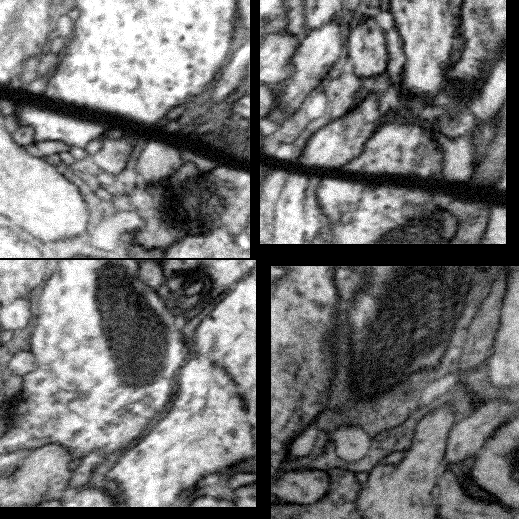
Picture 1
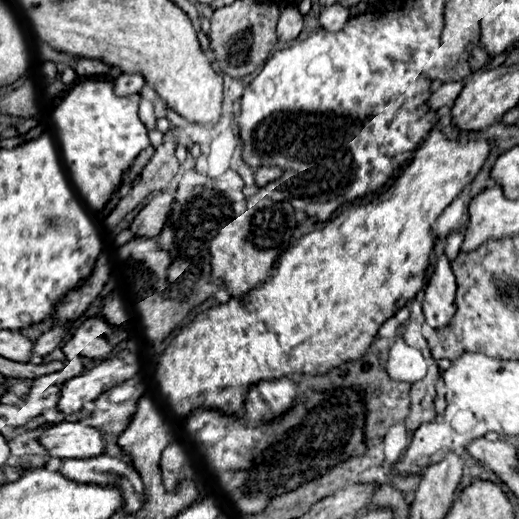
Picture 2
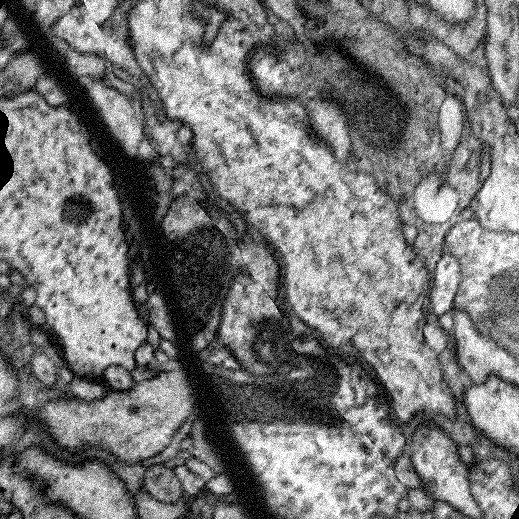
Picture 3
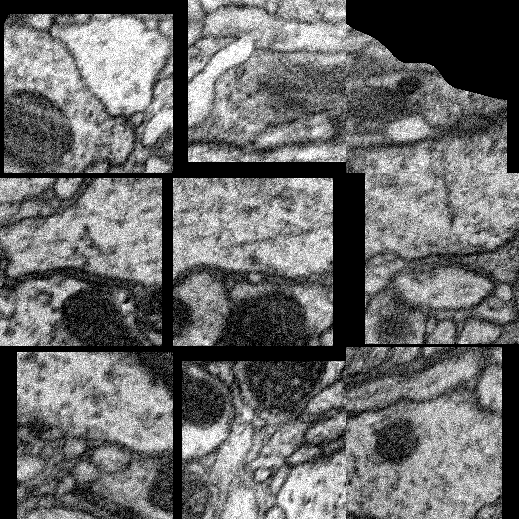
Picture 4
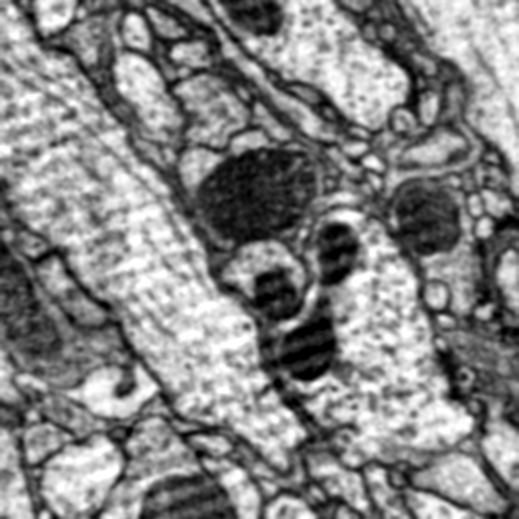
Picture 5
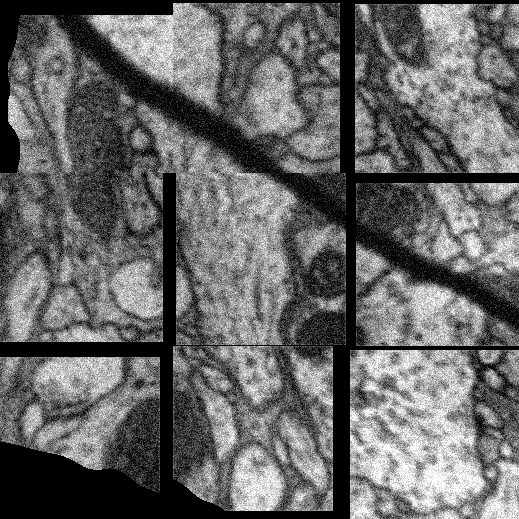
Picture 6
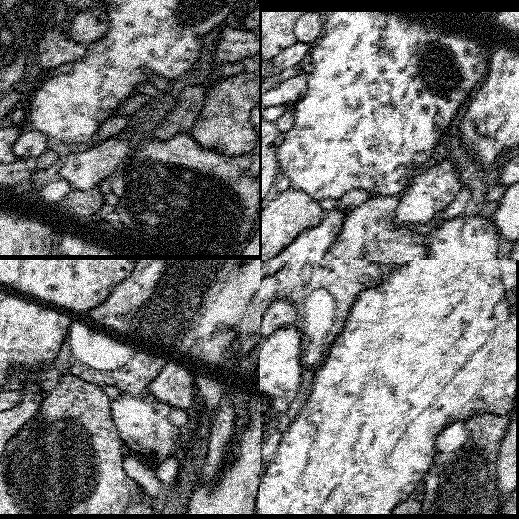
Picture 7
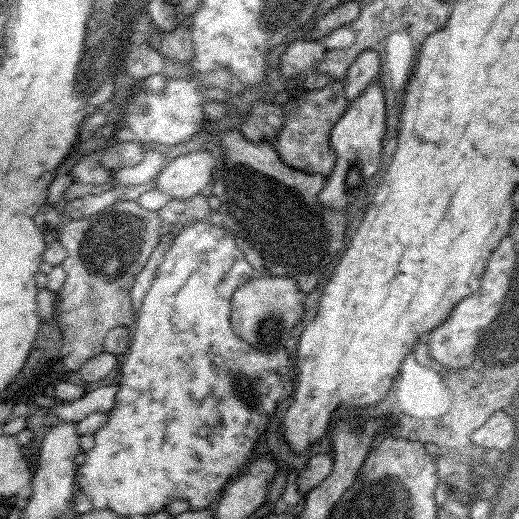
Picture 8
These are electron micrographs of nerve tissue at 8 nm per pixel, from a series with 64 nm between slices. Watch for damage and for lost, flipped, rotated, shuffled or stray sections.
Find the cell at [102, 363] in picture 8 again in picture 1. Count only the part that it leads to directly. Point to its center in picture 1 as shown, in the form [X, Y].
[24, 362]

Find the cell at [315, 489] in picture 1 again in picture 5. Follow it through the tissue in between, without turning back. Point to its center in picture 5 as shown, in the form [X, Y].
[219, 447]

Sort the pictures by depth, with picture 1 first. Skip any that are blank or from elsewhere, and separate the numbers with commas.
1, 2, 3, 4, 5, 6, 7, 8

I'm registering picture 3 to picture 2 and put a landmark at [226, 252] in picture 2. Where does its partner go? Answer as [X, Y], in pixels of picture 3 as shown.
[236, 296]

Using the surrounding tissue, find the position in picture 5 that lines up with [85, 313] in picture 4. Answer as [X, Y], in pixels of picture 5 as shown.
[313, 357]

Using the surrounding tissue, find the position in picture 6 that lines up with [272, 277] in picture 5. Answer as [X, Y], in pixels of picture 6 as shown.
[338, 253]

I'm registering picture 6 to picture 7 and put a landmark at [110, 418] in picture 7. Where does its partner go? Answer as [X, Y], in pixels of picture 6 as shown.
[116, 380]

